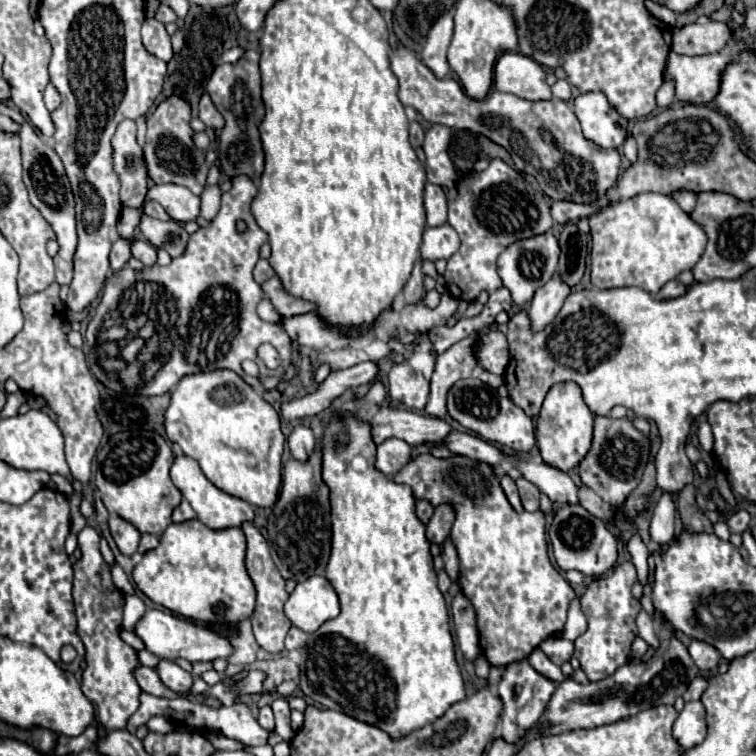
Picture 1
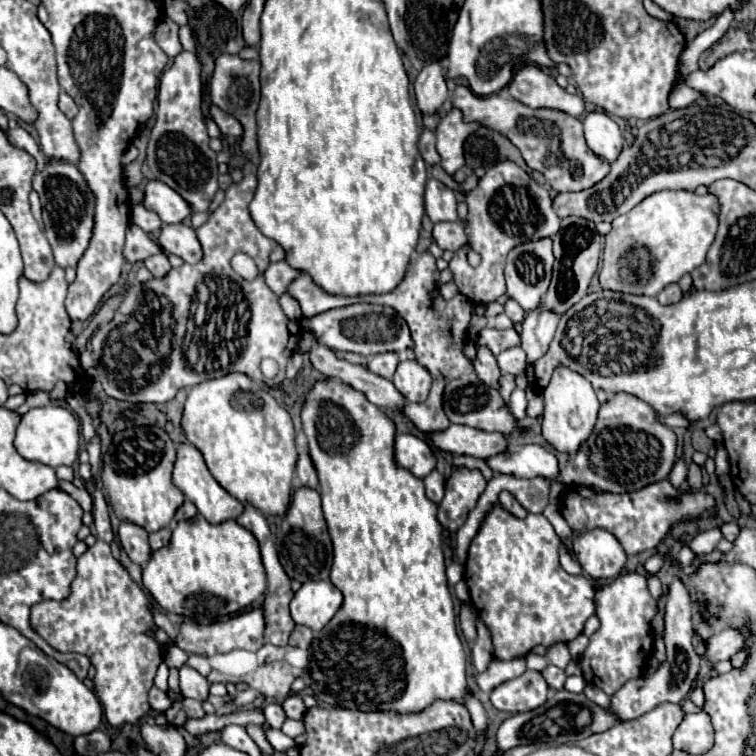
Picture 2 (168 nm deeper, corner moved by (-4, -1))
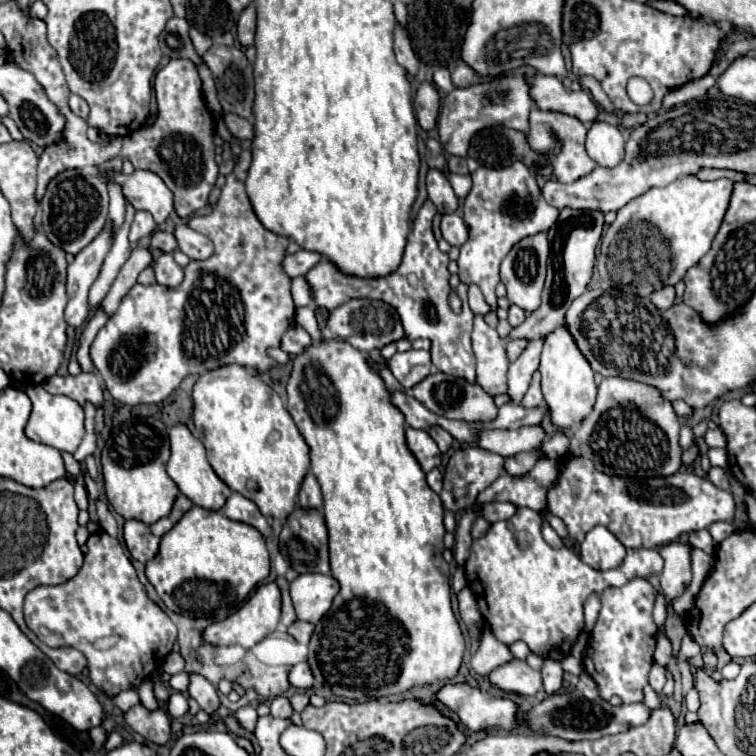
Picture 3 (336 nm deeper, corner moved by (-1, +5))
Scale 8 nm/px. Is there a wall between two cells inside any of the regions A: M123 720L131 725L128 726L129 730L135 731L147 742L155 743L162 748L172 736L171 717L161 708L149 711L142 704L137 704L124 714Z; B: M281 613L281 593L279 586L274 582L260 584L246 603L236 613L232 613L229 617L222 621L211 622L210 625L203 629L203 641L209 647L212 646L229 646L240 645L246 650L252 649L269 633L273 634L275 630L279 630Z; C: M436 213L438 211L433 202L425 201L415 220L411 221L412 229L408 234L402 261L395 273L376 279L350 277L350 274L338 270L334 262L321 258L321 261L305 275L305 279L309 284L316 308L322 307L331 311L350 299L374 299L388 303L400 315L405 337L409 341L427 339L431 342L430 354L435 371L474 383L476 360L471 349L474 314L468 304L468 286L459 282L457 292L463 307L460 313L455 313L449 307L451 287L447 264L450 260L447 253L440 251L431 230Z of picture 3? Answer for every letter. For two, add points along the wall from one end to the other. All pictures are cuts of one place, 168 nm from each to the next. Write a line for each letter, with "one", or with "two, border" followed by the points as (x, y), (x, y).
A: one
B: one
C: one

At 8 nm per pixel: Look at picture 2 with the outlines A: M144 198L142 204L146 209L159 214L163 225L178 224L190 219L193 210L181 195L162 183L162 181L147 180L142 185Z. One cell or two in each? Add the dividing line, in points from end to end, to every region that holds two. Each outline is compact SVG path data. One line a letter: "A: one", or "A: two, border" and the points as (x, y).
A: one

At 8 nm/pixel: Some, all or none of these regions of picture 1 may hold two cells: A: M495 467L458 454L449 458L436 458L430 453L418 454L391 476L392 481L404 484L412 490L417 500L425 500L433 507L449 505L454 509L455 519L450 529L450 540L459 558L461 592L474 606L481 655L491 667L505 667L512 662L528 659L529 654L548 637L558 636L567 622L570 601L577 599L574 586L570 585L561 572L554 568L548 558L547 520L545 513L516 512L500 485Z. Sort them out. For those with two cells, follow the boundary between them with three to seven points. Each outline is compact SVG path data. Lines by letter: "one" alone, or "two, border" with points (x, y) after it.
A: one

